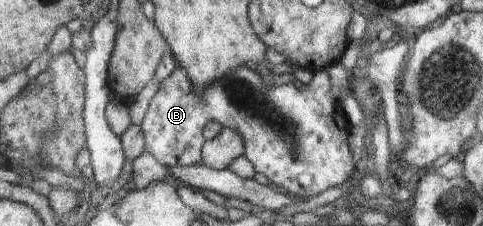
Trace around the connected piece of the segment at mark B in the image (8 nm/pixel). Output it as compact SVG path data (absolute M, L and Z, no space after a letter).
M239 66L227 77L213 81L211 85L196 88L188 72L182 67L164 81L150 101L141 124L145 138L145 150L160 164L167 167L176 165L202 165L202 147L206 141L204 130L212 120L229 127L241 135L245 156L255 164L256 172L262 172L270 184L284 188L288 195L300 201L308 201L310 196L322 194L332 186L341 186L354 172L354 158L348 148L348 120L344 110L338 106L337 98L332 95L332 83L328 73L318 71L307 85L296 81L265 83L265 76L252 66Z

